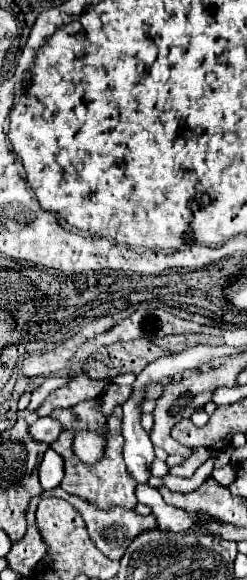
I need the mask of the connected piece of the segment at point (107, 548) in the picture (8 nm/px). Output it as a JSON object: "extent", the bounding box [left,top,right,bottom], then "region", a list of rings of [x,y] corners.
{"extent":[41,486,159,560],"region":[[[57,486],[57,488],[49,490],[49,492],[43,492],[41,496],[57,496],[57,498],[63,498],[63,500],[71,502],[71,504],[75,506],[75,510],[83,516],[91,540],[95,542],[95,546],[97,546],[97,548],[99,548],[109,560],[121,560],[121,556],[125,554],[127,546],[129,546],[129,544],[131,544],[141,532],[149,532],[149,530],[159,528],[159,526],[157,526],[157,520],[155,520],[153,514],[149,514],[149,516],[141,516],[141,514],[137,514],[135,510],[125,510],[125,508],[119,508],[119,506],[113,506],[113,508],[101,510],[101,508],[97,508],[95,504],[91,504],[91,502],[79,498],[79,496],[67,494],[61,486]]]}

